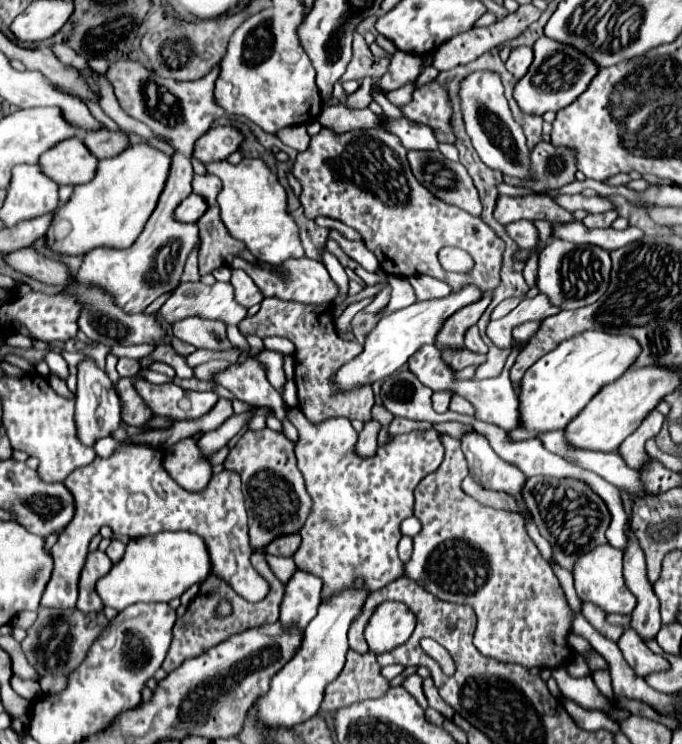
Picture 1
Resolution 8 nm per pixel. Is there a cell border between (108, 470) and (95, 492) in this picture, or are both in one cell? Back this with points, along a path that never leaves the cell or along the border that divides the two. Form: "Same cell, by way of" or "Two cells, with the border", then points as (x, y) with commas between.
Same cell, by way of (94, 491)

